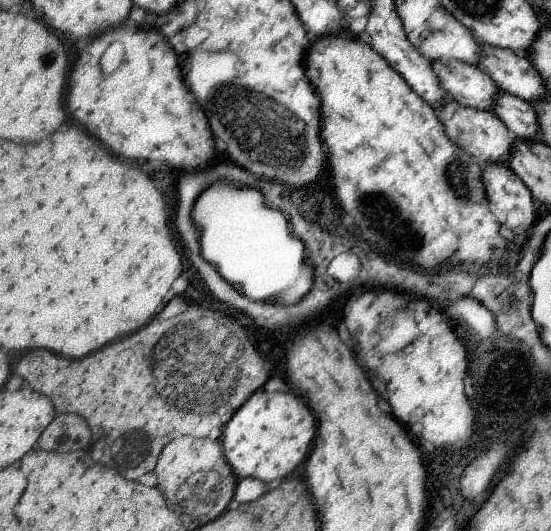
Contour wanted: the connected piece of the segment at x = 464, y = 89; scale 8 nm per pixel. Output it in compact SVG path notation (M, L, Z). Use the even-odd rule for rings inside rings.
M431 60L431 66L449 97L463 106L491 111L491 104L495 104L500 88L489 74L461 60Z

